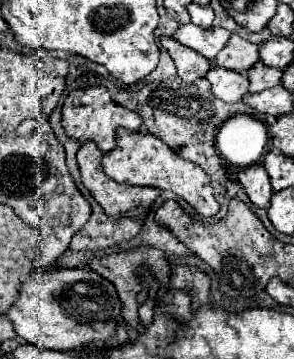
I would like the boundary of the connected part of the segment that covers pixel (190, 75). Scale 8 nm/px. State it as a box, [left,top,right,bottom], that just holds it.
[160,37,210,83]

